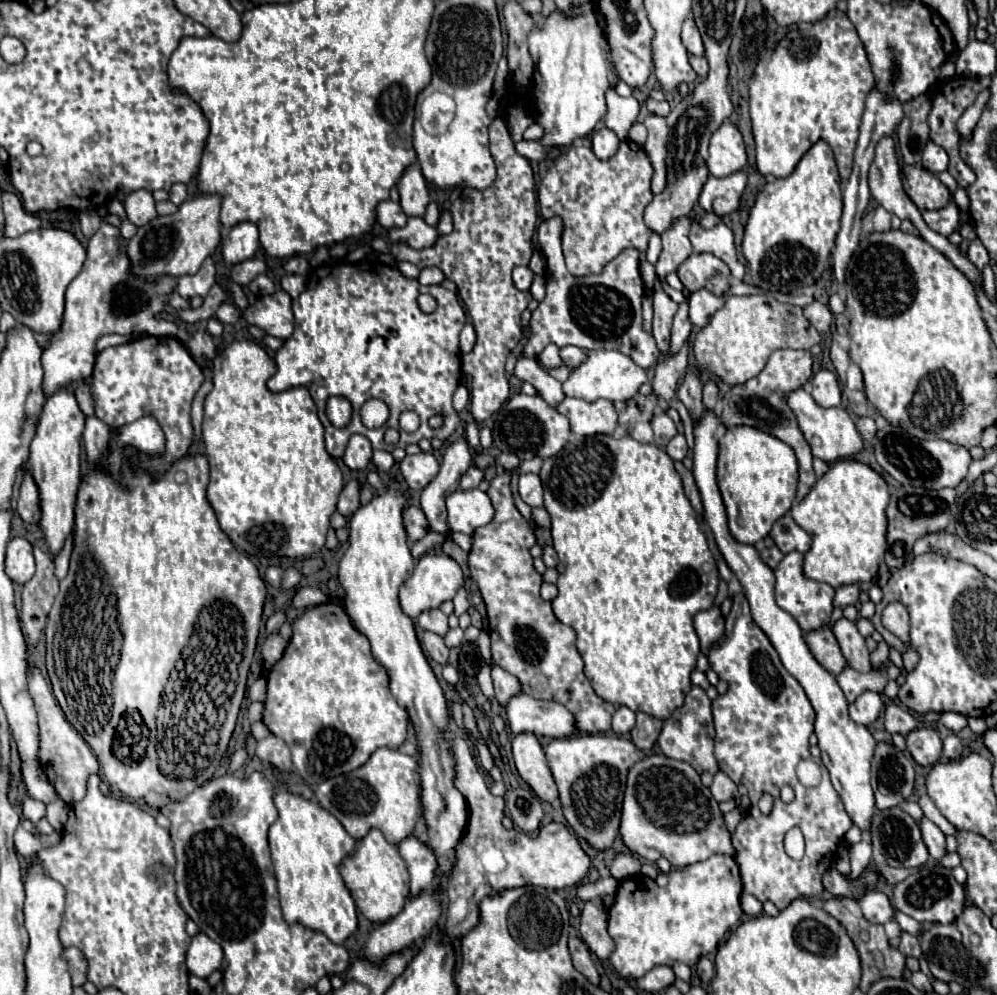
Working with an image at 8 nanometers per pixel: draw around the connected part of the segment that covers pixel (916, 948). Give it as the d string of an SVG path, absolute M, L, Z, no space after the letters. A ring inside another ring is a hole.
M903 932L903 934L901 934L899 950L901 950L905 956L915 956L915 958L919 958L919 956L921 956L921 944L919 944L919 938L913 936L913 934L909 934L909 932Z

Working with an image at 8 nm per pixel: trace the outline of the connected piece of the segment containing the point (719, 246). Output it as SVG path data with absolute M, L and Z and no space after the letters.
M691 220L691 230L689 230L689 240L693 244L693 252L709 252L721 258L729 268L731 276L743 281L746 273L746 265L739 262L737 250L733 244L733 232L721 222L713 228L703 228L699 220Z

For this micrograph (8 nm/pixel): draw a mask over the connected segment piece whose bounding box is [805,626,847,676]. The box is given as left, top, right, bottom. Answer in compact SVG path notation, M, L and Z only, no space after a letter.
M829 626L817 628L817 630L807 630L805 632L805 642L815 656L815 660L833 676L839 674L847 664L843 662L843 656L839 654L839 644L835 642L835 636Z

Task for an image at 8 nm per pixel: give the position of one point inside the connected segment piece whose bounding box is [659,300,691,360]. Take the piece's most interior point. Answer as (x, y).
(681, 329)

